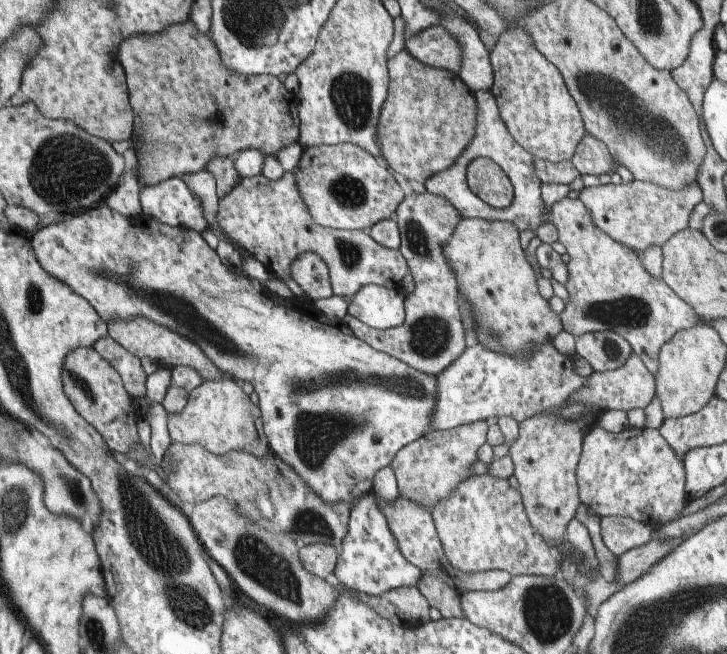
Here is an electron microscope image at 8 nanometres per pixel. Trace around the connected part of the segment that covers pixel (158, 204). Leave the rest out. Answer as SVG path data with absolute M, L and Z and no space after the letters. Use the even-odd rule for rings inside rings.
M171 177L152 186L139 186L138 197L142 212L141 216L152 218L159 224L191 229L198 233L207 226L199 200L193 196L193 192L189 192L185 188L185 184L181 182L180 178Z

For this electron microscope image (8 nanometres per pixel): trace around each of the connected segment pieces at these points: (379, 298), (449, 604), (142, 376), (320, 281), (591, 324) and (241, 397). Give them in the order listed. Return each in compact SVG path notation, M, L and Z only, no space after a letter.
M365 285L347 300L347 315L375 330L397 328L405 320L405 295L400 287L387 290L382 286Z
M421 574L415 588L421 596L425 597L428 606L433 606L443 618L463 617L461 606L459 606L459 593L449 588L443 580Z
M109 335L101 336L92 348L115 372L119 374L123 388L131 399L141 398L145 394L147 372L141 368L140 360L119 346Z
M303 252L293 262L289 262L289 276L311 303L333 295L327 266L313 252Z
M572 195L561 198L551 206L549 220L555 226L557 241L565 247L567 253L567 282L564 287L569 294L569 302L559 315L562 330L571 334L574 338L581 334L611 331L622 336L629 344L632 353L645 364L645 368L655 376L657 372L657 356L661 344L665 344L672 338L677 330L691 328L701 324L701 318L689 308L670 288L662 278L653 278L645 272L637 252L629 250L627 246L611 240L607 234L594 225L589 216L589 211L581 204L581 201Z
M217 378L213 382L202 382L198 384L191 392L188 392L187 402L177 414L166 414L166 427L170 440L173 443L184 445L198 444L211 454L227 454L235 450L245 450L255 458L265 458L267 450L270 450L267 444L267 438L263 434L261 426L261 413L258 405L251 403L249 397L240 387L240 383L233 378Z

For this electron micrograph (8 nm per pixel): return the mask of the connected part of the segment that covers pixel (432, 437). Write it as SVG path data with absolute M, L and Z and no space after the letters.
M479 421L452 429L430 431L400 448L389 464L398 495L430 509L439 500L445 500L463 480L473 476L469 474L469 468L476 461L477 448L485 442L488 422Z

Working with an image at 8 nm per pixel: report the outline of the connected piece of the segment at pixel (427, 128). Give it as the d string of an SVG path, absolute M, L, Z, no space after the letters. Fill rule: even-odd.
M405 48L393 57L387 58L385 64L389 79L387 96L381 104L377 126L375 126L377 144L381 150L380 158L390 172L400 174L407 181L416 180L424 183L432 174L449 168L471 142L475 132L475 116L477 116L475 97L462 80L449 70L421 64L405 51Z

